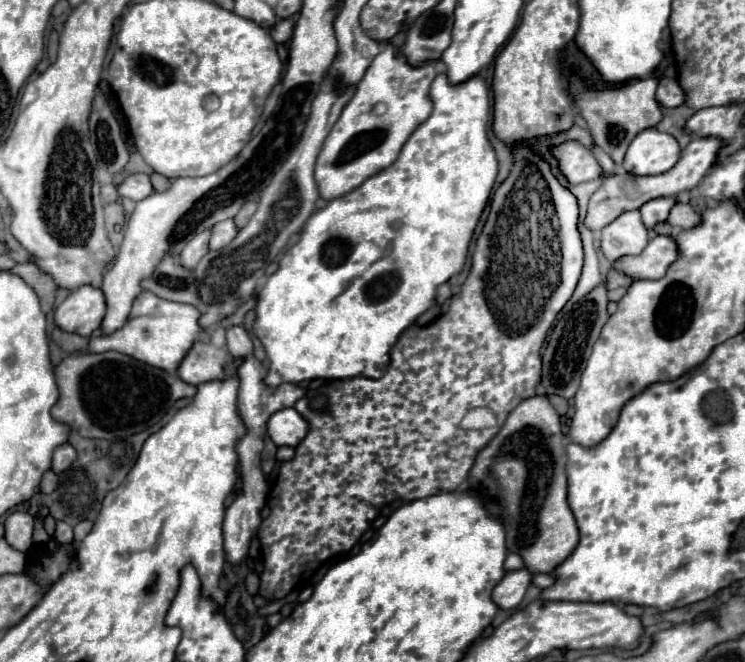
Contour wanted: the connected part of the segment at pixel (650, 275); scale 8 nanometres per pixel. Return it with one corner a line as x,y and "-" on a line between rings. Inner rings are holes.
654,237
648,241
640,255
618,257
612,267
630,279
660,279
664,277
668,265
676,261
678,251
672,237

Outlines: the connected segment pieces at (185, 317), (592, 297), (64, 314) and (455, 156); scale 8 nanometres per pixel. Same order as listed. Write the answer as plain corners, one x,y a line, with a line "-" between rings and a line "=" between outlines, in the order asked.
144,291
134,301
134,307
126,325
110,337
90,337
88,351
104,353
108,349
114,349
118,353
136,357
138,361
144,361
152,367
158,367
164,371
176,371
180,361
184,359
184,353
188,353
188,349
192,347
194,337
202,331
202,327
198,325
198,317
200,317
200,311
194,305
160,299
154,293
=
598,285
582,301
578,301
566,317
558,319
542,355
542,385
546,387
548,395
556,393
560,397
574,397
580,385
580,373
584,371
584,365
592,353
592,345
598,339
602,325
608,321
606,305
606,287
=
84,285
72,291
54,311
54,323
66,331
90,337
104,319
106,301
100,289
=
438,73
430,85
428,95
432,99
432,113
408,137
398,159
390,167
386,167
384,171
368,177
354,191
330,201
324,209
314,211
312,217
302,227
300,241
284,253
284,257
280,259
280,269
274,275
270,275
266,285
260,289
258,305
256,305
258,317
254,321
254,329
266,349
268,361
270,361
270,371
266,377
268,385
278,387
280,383
300,383
300,381
308,381
308,379
344,379
344,377
378,379
378,377
382,377
382,371
388,365
388,351
396,343
398,335
406,327
410,327
434,303
438,285
448,281
454,273
458,273
464,267
474,227
488,203
488,197
492,193
492,185
494,185
496,173
498,173
498,161
496,161
494,149
492,149
488,135
486,135
486,125
488,125
488,115
490,115
488,87
480,75
474,75
460,85
452,85
452,83
448,83
446,73

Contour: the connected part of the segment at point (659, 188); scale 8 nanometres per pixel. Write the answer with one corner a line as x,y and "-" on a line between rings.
694,137
688,143
688,147
682,151
680,161
666,173
652,175
652,177
638,177
638,175
632,175
632,173
608,175
604,179
602,187
590,197
584,225
588,225
588,229
592,229
592,231
600,231
608,223
612,223
620,213
630,211
630,209
640,209
650,199
670,197
670,195
678,195
678,193
694,189
702,181
702,177
708,173
708,167
712,167
716,163
718,149
724,147
724,145
726,143
716,139
716,137

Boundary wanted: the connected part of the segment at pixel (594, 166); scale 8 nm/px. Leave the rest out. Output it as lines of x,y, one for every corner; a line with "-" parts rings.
564,141
560,145
552,145
550,153
558,161
558,169
562,171
562,175
572,185
600,179
604,173
592,151
578,141

